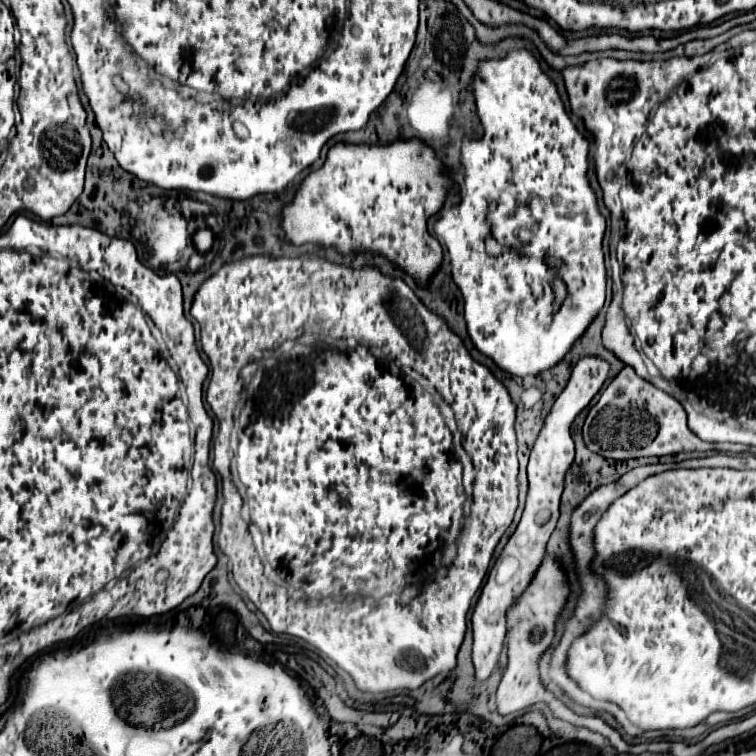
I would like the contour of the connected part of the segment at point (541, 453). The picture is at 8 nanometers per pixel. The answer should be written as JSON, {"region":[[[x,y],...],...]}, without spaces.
{"region":[[[586,355],[576,363],[572,369],[570,381],[566,389],[560,393],[560,397],[554,401],[552,411],[546,415],[544,427],[538,433],[528,461],[528,497],[526,497],[526,509],[522,513],[522,519],[516,527],[516,531],[510,535],[506,547],[502,549],[500,557],[496,559],[494,567],[488,573],[488,581],[480,593],[480,599],[474,607],[474,645],[472,645],[472,663],[474,663],[474,677],[478,681],[486,681],[500,657],[500,651],[504,647],[504,639],[508,633],[506,623],[506,611],[508,607],[522,595],[522,591],[532,581],[536,569],[542,565],[546,557],[546,543],[552,535],[556,521],[558,521],[558,505],[560,495],[564,489],[564,475],[570,469],[574,461],[574,441],[570,427],[574,419],[582,413],[582,409],[590,403],[590,399],[600,391],[608,377],[610,365],[606,359],[598,355]]]}

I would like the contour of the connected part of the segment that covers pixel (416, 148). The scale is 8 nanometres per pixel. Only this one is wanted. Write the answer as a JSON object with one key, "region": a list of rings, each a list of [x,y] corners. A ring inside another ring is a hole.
{"region":[[[418,139],[386,147],[338,142],[329,149],[322,169],[304,179],[294,201],[284,209],[282,229],[294,245],[320,243],[336,245],[340,253],[354,249],[380,253],[424,285],[442,261],[440,243],[428,233],[426,221],[440,211],[446,181],[434,151]]]}

